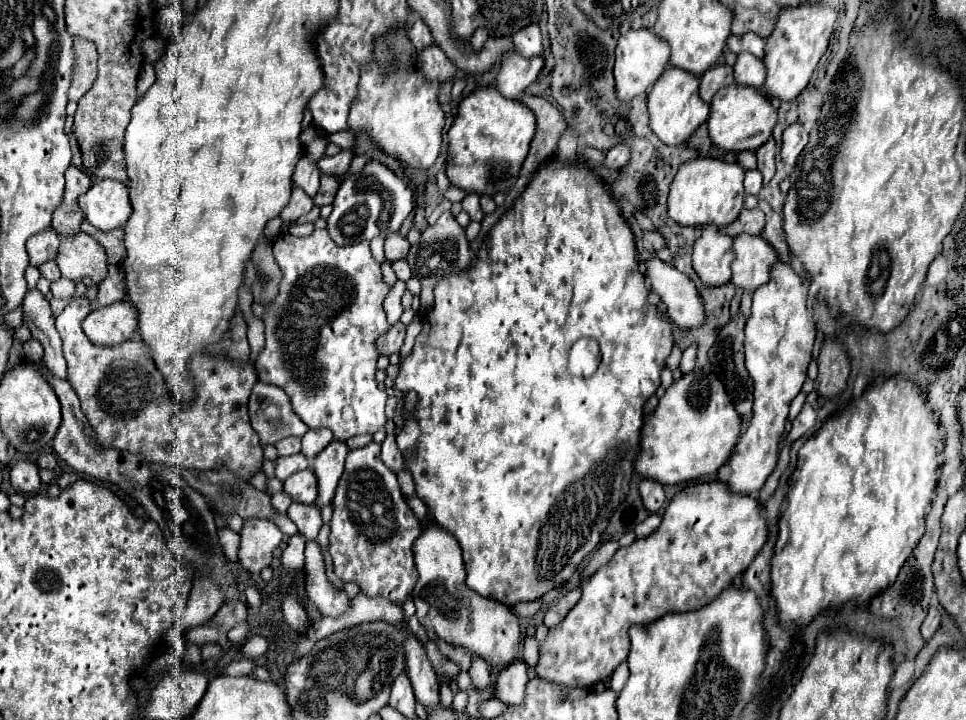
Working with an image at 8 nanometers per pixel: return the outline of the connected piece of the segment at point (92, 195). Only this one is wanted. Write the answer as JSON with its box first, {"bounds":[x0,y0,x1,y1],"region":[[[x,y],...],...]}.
{"bounds":[78,180,132,230],"region":[[[98,180],[78,204],[84,218],[98,230],[122,228],[132,214],[128,186],[118,180]]]}

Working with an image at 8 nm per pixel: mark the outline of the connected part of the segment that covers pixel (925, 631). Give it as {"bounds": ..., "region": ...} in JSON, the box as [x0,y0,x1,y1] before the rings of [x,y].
{"bounds":[922,608,940,640],"region":[[[930,608],[928,614],[926,614],[926,620],[922,624],[922,636],[924,636],[924,640],[930,640],[930,636],[938,630],[938,626],[940,626],[940,614],[938,614],[936,608]]]}

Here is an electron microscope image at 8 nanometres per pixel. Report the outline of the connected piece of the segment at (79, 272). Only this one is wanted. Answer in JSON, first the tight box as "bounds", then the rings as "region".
{"bounds":[56,232,108,284],"region":[[[84,232],[60,236],[56,264],[62,278],[68,280],[90,276],[96,284],[100,284],[108,276],[108,262],[102,244]]]}

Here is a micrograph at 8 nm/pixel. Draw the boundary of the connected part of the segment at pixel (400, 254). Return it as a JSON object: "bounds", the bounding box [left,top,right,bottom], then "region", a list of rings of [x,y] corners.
{"bounds":[384,234,410,262],"region":[[[392,234],[384,242],[384,254],[386,254],[388,262],[402,260],[408,250],[410,250],[410,242],[404,236],[400,236],[400,234]]]}

